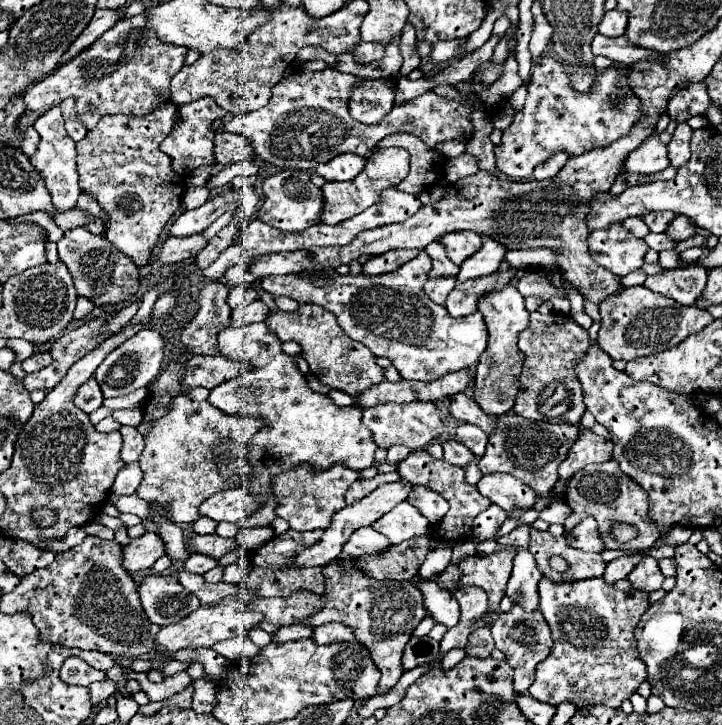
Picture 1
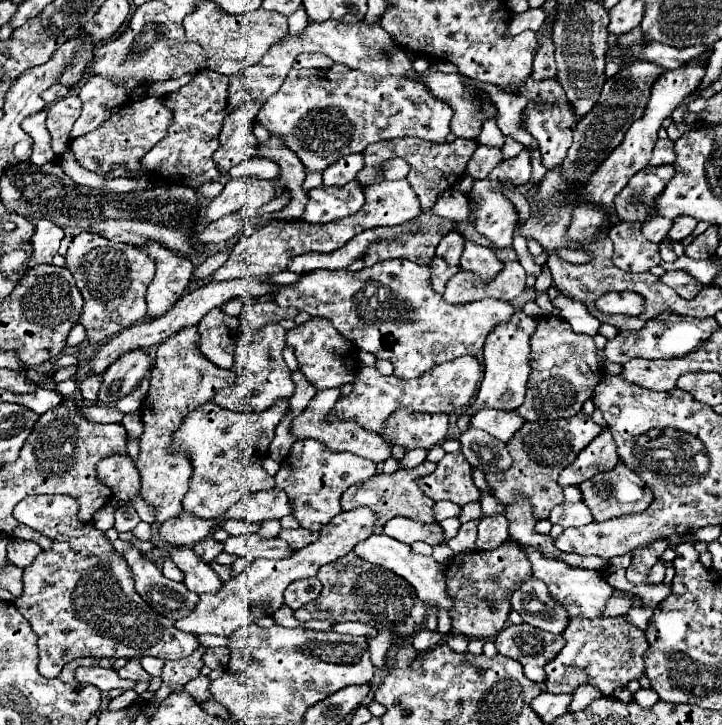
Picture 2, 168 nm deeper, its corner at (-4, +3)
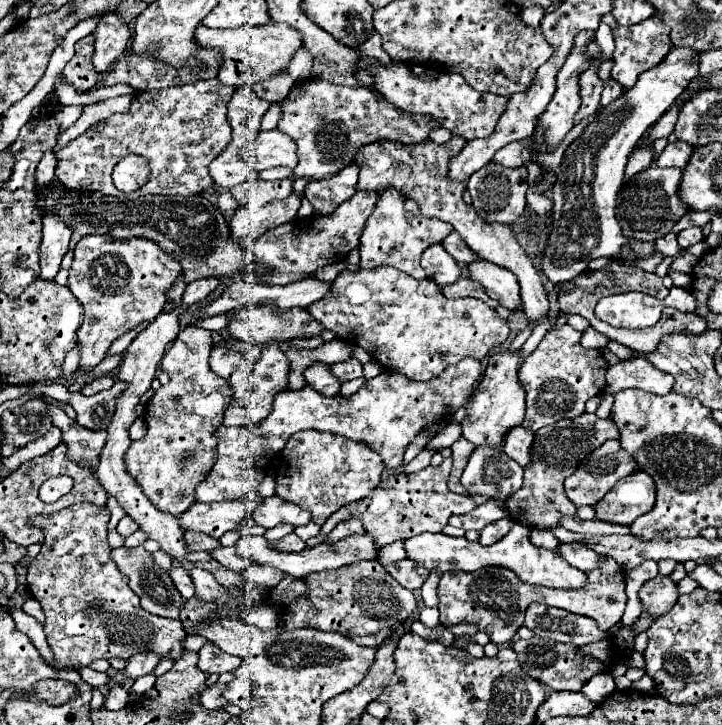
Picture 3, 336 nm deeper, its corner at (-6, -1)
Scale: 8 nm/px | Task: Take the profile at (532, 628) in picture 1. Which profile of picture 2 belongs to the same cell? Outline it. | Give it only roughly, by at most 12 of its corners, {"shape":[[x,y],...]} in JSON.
{"shape":[[530,624],[506,626],[494,644],[532,682],[564,648],[564,638]]}

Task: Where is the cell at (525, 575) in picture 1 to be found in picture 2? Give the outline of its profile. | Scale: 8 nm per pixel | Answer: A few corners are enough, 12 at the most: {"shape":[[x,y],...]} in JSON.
{"shape":[[538,578],[512,594],[526,624],[552,634],[568,626],[566,608]]}

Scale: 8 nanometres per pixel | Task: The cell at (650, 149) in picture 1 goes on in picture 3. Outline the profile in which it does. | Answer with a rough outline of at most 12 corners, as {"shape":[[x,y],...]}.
{"shape":[[674,142],[656,158],[658,168],[684,168],[692,154],[686,142]]}

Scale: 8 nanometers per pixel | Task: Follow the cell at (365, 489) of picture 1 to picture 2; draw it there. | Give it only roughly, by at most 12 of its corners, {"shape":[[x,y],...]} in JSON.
{"shape":[[436,470],[374,474],[344,492],[342,510],[376,512],[374,534],[396,516],[436,522],[418,478]]}

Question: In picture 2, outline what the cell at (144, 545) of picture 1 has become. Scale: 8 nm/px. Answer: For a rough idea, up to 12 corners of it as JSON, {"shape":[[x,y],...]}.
{"shape":[[182,512],[160,524],[162,544],[190,546],[216,528]]}

